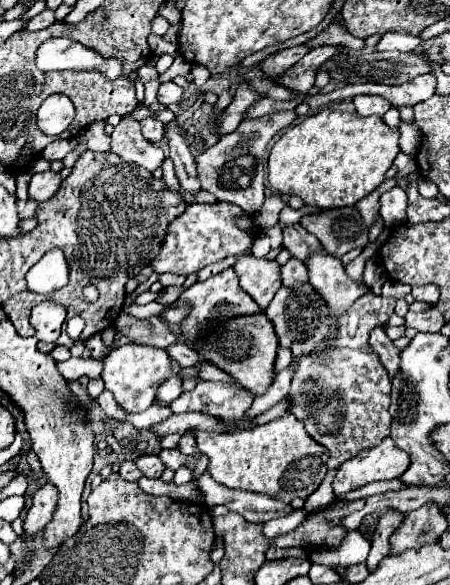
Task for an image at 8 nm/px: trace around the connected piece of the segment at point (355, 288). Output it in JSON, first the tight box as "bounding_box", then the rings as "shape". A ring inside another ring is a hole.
{"bounding_box":[304,250,368,320],"shape":[[[326,250],[312,252],[304,260],[308,268],[308,280],[310,284],[320,292],[320,296],[326,300],[330,308],[330,316],[336,320],[342,316],[358,296],[368,292],[368,286],[364,282],[356,282],[346,276],[344,266],[340,258],[330,256]]]}

